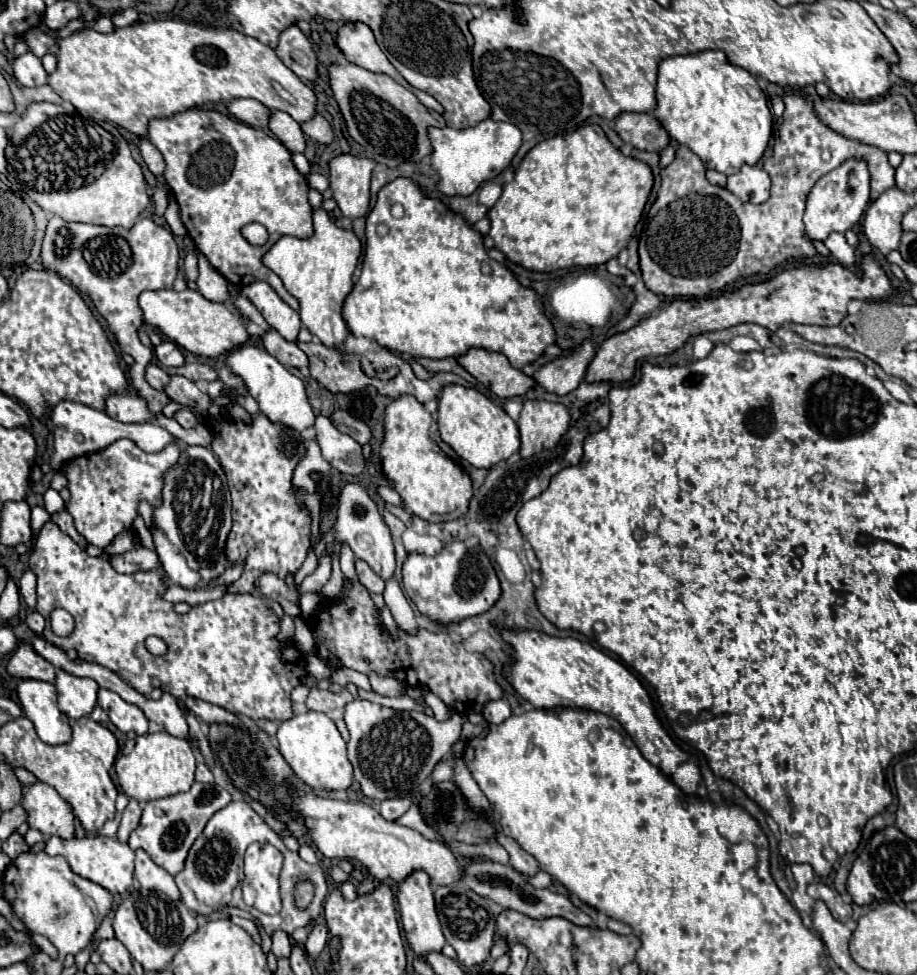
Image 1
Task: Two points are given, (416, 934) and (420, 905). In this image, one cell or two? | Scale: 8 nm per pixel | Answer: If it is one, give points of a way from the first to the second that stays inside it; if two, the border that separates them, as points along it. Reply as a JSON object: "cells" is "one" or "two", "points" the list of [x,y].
{"cells":"one","points":[[418,919]]}

